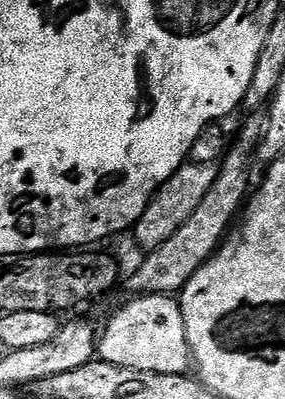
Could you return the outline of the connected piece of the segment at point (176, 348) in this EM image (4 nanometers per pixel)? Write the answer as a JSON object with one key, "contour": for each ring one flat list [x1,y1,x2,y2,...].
{"contour":[[141,296,123,304,101,328,98,359,113,366,142,372,186,376,192,371,191,347,187,341,185,318,178,299,171,296]]}

